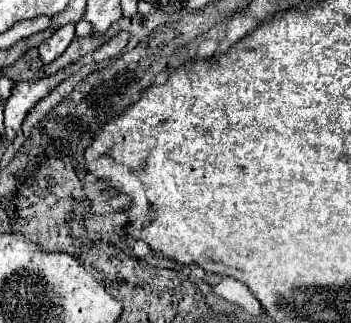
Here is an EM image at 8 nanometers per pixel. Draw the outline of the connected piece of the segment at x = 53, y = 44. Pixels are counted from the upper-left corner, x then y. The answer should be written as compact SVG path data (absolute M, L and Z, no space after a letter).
M50 37L49 41L43 42L44 45L38 47L39 55L44 64L49 64L59 57L70 43L61 43L59 37Z

